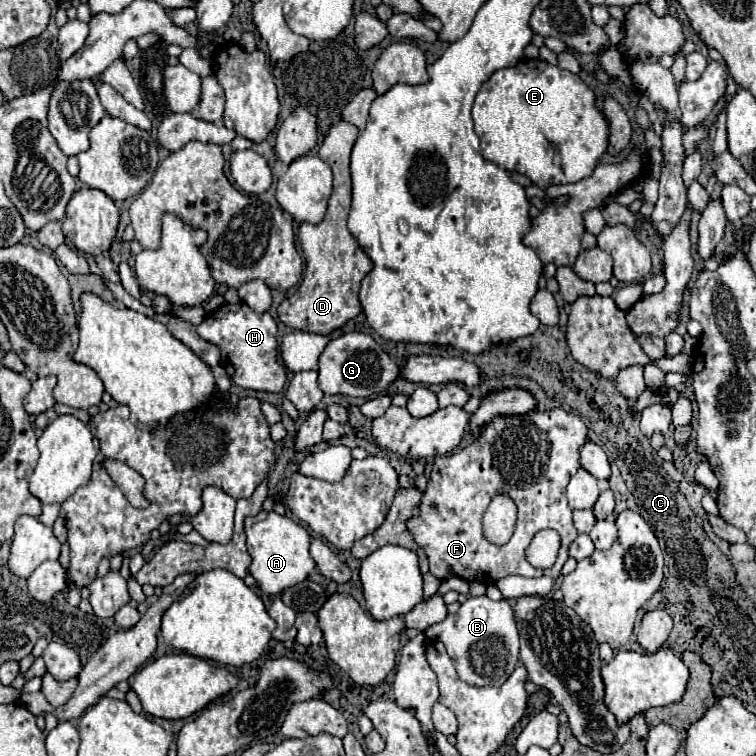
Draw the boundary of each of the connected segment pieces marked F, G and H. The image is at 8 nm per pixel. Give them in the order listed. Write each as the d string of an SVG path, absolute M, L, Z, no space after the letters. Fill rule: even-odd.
M560 408L546 412L532 410L520 416L496 416L472 444L460 452L438 456L420 500L420 512L406 522L414 542L430 560L430 572L438 580L458 576L482 584L494 584L512 574L558 578L568 560L568 544L578 536L572 522L572 508L566 500L566 486L570 476L580 470L580 446L586 440L588 428L580 416ZM498 494L512 498L518 508L514 536L502 546L482 536L484 510ZM544 528L560 534L560 552L552 568L538 570L530 566L524 552L534 534Z
M362 332L342 334L328 342L324 352L320 354L320 370L318 384L324 394L342 394L352 398L376 398L386 394L390 384L398 380L400 368L390 360L390 356L380 348L380 344Z
M244 302L222 304L216 312L208 314L204 322L198 326L198 334L220 346L222 360L232 370L232 382L246 390L264 390L264 392L280 392L286 384L286 368L278 358L278 328L274 318L268 312L254 312Z

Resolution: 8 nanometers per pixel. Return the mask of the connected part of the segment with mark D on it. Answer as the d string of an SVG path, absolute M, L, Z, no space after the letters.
M340 120L336 126L330 128L328 136L320 146L320 158L332 168L334 172L334 192L328 202L326 218L320 224L300 224L300 246L306 258L306 272L300 288L282 300L278 306L278 318L296 330L312 332L320 336L328 336L334 330L342 328L348 320L360 314L360 300L358 290L362 278L372 270L370 258L362 252L354 236L346 228L350 204L352 204L352 182L350 182L350 152L358 138L358 128L350 122Z

